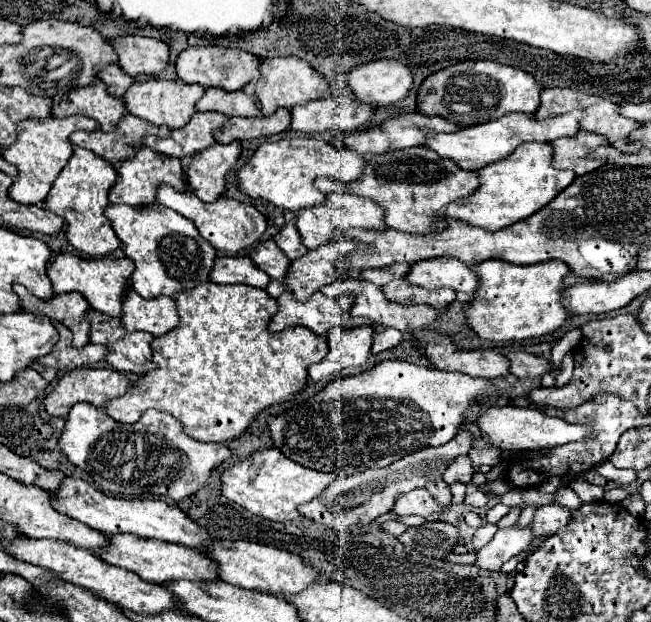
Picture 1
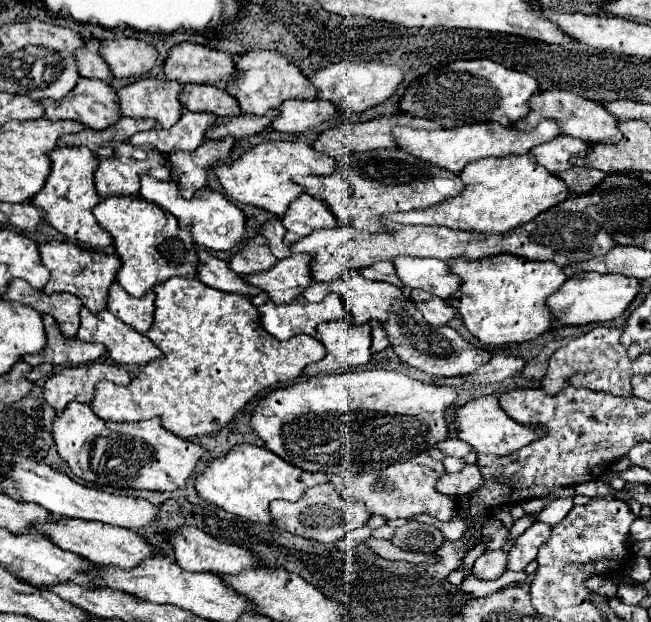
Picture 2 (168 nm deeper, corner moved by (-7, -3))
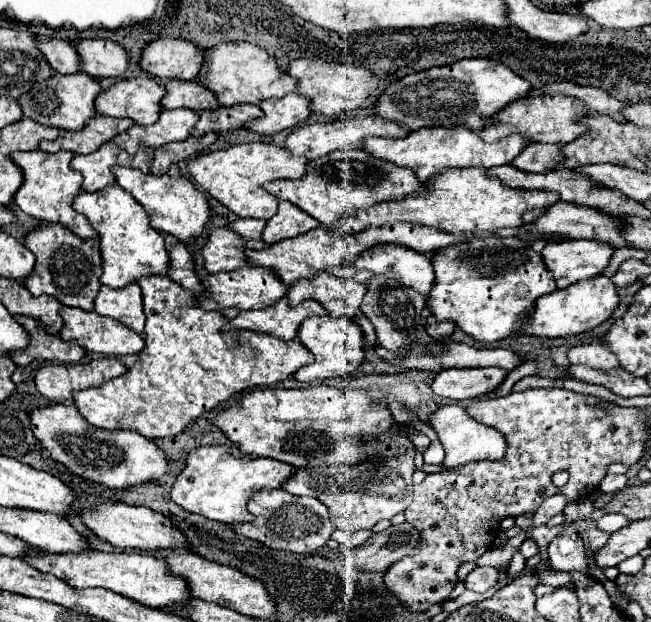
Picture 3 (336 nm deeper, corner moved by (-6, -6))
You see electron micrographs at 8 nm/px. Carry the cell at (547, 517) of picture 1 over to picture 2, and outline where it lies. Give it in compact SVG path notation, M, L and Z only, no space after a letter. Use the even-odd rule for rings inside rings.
M535 522L531 528L527 528L511 546L507 570L523 571L523 568L535 560L539 546L551 536L551 526L545 522Z

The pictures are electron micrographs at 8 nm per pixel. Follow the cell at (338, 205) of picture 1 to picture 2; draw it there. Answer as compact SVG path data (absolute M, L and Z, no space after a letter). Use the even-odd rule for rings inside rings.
M307 194L289 204L289 212L285 212L281 222L287 230L285 244L293 244L303 236L311 234L313 230L335 228L339 224L337 218L327 210L327 206L321 200Z

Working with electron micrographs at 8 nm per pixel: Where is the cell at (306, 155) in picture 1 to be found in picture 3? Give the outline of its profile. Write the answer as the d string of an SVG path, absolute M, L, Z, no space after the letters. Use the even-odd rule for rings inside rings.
M246 143L200 155L188 163L188 171L204 191L208 191L238 217L270 219L276 215L280 199L270 195L264 189L264 183L274 179L302 179L306 175L306 165L308 161L304 157L296 157L284 147L270 143Z

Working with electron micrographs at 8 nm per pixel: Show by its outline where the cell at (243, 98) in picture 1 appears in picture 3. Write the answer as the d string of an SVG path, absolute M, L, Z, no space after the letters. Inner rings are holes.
M172 79L166 85L166 97L162 99L162 107L164 109L192 109L192 111L214 111L220 107L216 95L212 91L208 91L208 87L196 83L196 81L178 81Z

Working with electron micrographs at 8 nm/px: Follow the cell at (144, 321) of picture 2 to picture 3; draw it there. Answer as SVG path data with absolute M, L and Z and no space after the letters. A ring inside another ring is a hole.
M132 283L122 289L112 289L102 285L98 297L94 299L94 309L104 315L120 321L136 333L144 331L146 315L142 303L142 289L138 283Z

